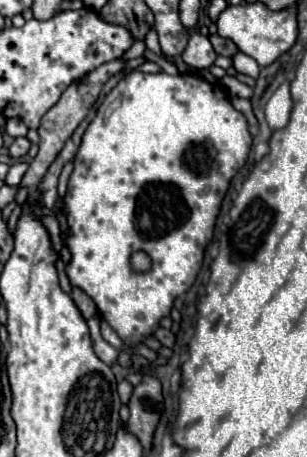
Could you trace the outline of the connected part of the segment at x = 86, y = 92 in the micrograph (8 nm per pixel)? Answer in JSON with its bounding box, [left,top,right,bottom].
[19,59,125,189]

